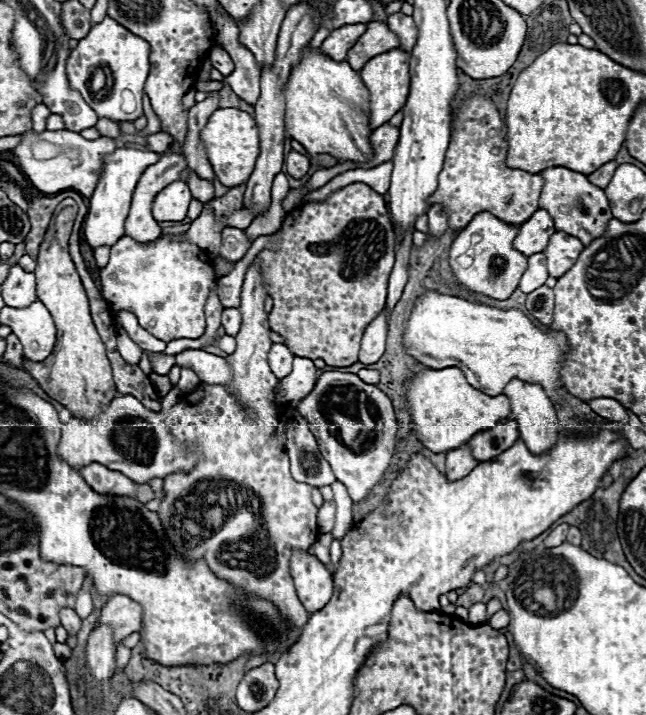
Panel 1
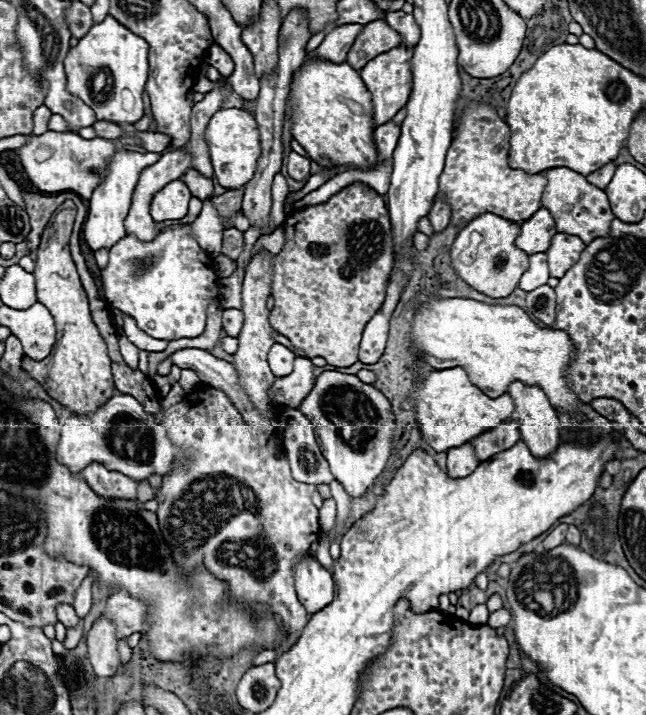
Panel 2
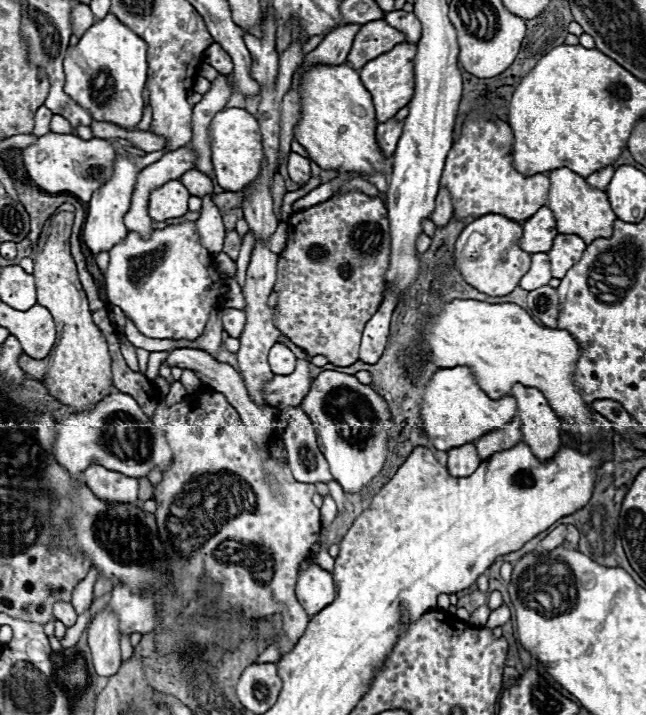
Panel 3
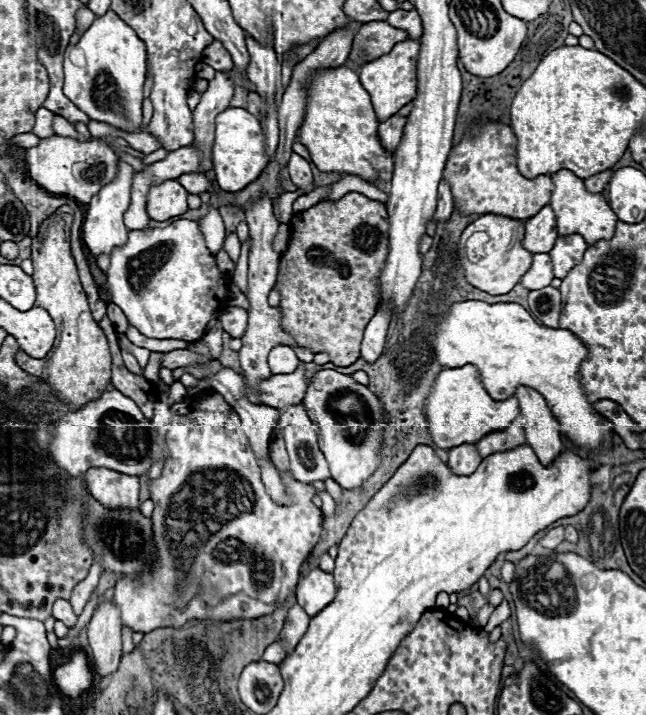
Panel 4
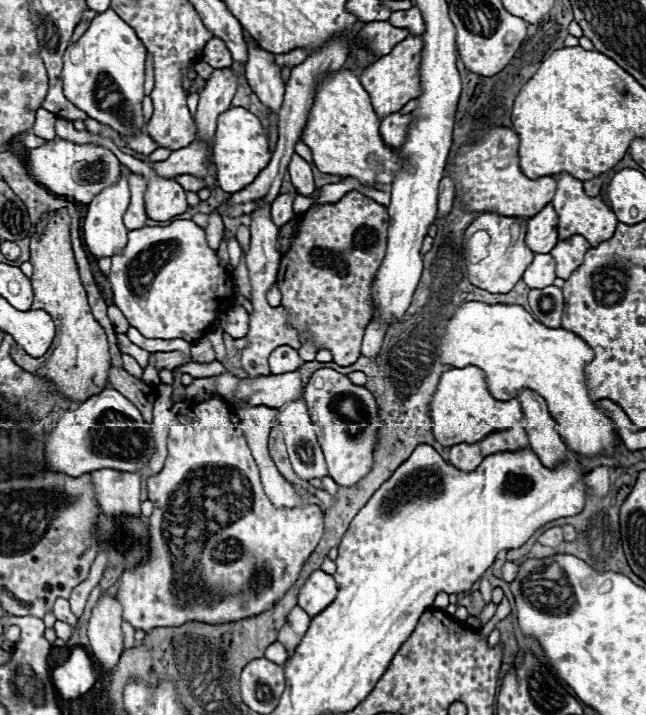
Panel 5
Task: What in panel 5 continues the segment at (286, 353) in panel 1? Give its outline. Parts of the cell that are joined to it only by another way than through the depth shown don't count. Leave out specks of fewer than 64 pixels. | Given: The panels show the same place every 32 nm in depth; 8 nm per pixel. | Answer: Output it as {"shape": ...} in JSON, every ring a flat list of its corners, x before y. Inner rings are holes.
{"shape":[[278,346,272,354,270,354,270,370,272,374,286,374,292,370,298,370,304,362,300,360,298,352,290,346]]}

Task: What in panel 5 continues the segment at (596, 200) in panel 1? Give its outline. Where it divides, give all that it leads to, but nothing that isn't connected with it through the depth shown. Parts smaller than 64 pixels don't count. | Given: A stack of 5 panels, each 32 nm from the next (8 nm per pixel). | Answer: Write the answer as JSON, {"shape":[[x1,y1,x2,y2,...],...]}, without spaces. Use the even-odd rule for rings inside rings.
{"shape":[[560,172,556,178,556,194,552,198,554,210,558,212,558,234,560,238,568,238,568,234,580,234,584,236,592,246,596,246,602,240,612,238,614,228,618,224,616,214,608,208,602,196,588,196,584,192,584,186,580,180,570,176,568,172]]}

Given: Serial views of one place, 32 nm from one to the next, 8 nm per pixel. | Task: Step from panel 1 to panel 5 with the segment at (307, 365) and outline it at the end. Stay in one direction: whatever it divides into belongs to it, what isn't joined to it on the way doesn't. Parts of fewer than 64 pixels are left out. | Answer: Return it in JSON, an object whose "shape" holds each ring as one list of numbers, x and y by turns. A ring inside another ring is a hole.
{"shape":[[300,370,288,374,260,376,256,380,242,380,236,398,252,402,252,406,276,406,282,408,302,396,304,382,300,380]]}

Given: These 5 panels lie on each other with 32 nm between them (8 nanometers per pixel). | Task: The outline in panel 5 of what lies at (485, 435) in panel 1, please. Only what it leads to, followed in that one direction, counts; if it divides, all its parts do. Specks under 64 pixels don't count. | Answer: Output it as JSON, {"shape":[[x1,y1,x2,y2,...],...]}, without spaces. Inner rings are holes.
{"shape":[[512,426,512,428,500,430,500,432,494,432,486,438,482,438,478,444,480,444,482,456,490,456,490,454,496,454,496,452,526,448,528,446,528,436,524,434,524,430,520,426]]}

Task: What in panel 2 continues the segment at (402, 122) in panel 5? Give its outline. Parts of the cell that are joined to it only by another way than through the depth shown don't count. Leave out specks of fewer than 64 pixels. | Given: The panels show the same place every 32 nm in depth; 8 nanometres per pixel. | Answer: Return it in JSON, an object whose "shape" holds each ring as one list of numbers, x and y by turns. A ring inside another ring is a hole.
{"shape":[[386,122,374,130,374,146,378,152,378,162,392,158,392,152,398,144,398,136,400,136,400,126,392,122]]}

